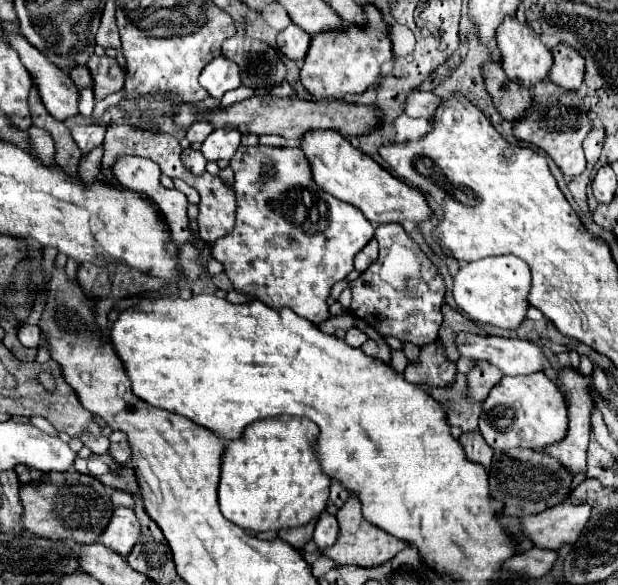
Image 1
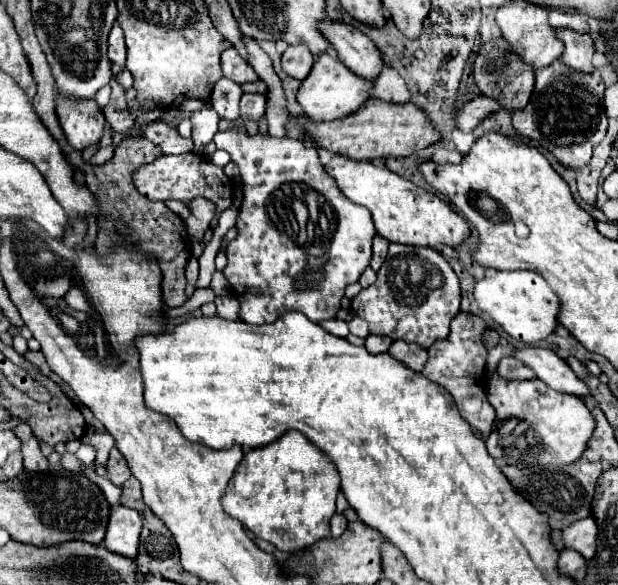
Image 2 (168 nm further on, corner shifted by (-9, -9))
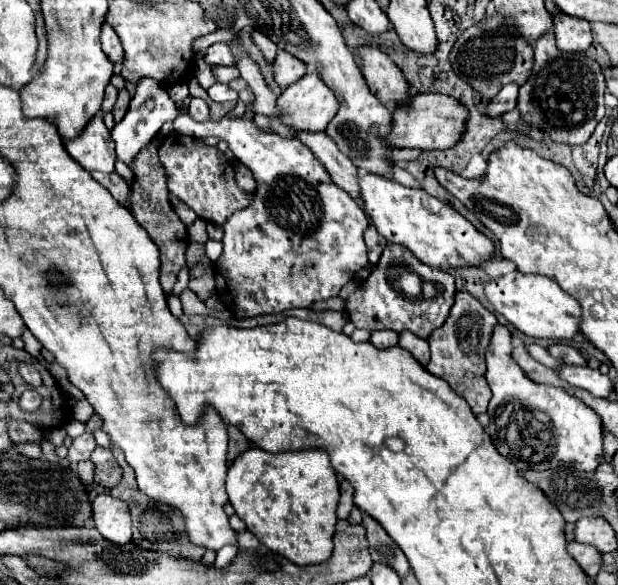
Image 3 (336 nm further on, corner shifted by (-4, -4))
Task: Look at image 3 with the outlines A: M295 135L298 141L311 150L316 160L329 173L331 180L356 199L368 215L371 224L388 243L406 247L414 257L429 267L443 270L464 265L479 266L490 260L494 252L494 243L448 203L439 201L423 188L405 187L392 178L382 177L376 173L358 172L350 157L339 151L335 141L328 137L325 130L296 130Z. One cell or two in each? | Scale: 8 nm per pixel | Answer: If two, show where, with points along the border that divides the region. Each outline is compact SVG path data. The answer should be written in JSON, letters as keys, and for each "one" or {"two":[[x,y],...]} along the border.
{"A":{"two":[[358,172],[355,178],[361,204]]}}

